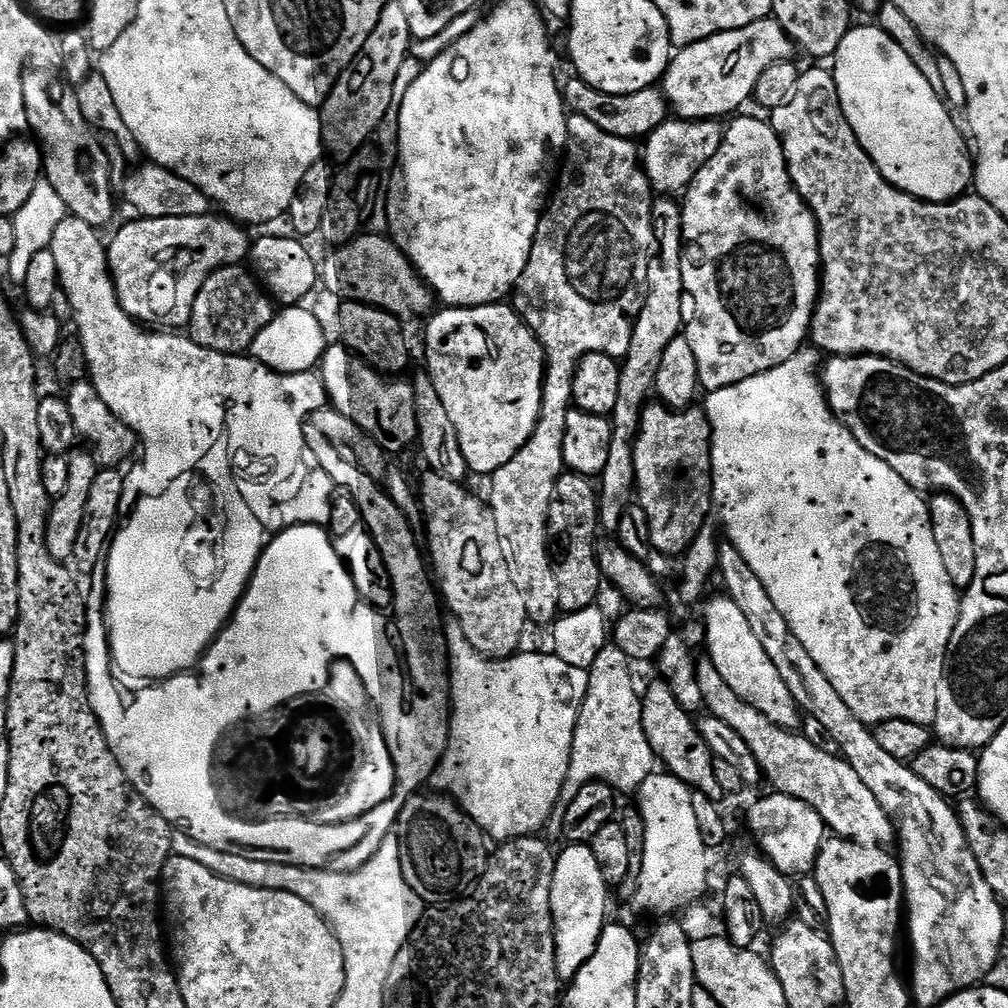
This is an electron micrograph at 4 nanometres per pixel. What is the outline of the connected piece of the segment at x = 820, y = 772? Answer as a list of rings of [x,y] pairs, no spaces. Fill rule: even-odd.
[[[704,658],[697,663],[696,677],[698,687],[702,690],[703,707],[711,715],[722,718],[746,746],[750,746],[750,754],[758,762],[763,779],[773,784],[775,791],[781,796],[798,798],[806,802],[822,819],[825,829],[831,830],[844,840],[853,840],[869,846],[888,846],[894,840],[892,819],[878,806],[878,798],[870,794],[870,789],[858,774],[835,751],[814,746],[802,734],[778,726],[766,718],[754,706],[747,704],[718,674],[714,662]]]

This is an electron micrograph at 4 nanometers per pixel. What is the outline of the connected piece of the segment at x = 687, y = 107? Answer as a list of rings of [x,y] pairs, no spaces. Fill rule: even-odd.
[[[773,18],[750,22],[750,26],[742,26],[738,30],[719,32],[710,38],[679,49],[673,55],[662,81],[662,91],[668,100],[669,109],[681,120],[714,120],[728,115],[731,117],[743,109],[740,107],[744,103],[752,100],[752,91],[754,86],[758,86],[762,70],[766,70],[766,66],[774,66],[774,62],[779,60],[792,60],[794,56],[792,50],[794,43],[791,37]]]

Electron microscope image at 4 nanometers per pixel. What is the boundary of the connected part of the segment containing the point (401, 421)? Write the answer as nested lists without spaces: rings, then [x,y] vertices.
[[[329,343],[318,365],[324,389],[328,392],[328,404],[339,414],[350,418],[373,436],[388,454],[400,452],[417,443],[416,403],[411,383],[404,378],[389,378],[361,357],[344,347],[343,343]]]

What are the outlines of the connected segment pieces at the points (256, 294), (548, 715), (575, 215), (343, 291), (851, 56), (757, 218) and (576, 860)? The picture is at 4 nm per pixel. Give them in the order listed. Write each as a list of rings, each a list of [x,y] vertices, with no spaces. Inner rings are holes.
[[[220,268],[212,272],[210,278],[206,278],[202,290],[198,290],[198,298],[194,298],[194,310],[186,329],[187,335],[198,342],[198,346],[244,354],[251,349],[254,338],[271,322],[274,315],[273,301],[258,283],[257,277],[245,268]]]
[[[451,618],[443,621],[442,631],[448,643],[450,723],[448,748],[436,768],[434,784],[460,805],[485,837],[503,842],[539,833],[560,804],[562,786],[570,770],[574,730],[588,689],[588,669],[570,666],[548,652],[521,651],[505,660],[486,657],[466,642],[462,626]]]
[[[575,114],[568,117],[568,143],[566,145],[566,153],[568,157],[564,160],[564,169],[560,172],[560,181],[555,181],[554,191],[551,193],[550,199],[547,201],[546,207],[540,213],[540,221],[538,222],[538,230],[534,238],[534,246],[530,258],[526,262],[526,270],[522,274],[518,285],[518,293],[520,297],[514,300],[516,313],[519,314],[526,322],[526,326],[530,326],[530,330],[538,338],[538,342],[544,347],[544,359],[546,367],[544,370],[544,385],[542,386],[542,402],[540,406],[540,417],[536,422],[536,429],[526,442],[526,446],[522,446],[522,450],[518,450],[518,454],[514,454],[514,458],[510,462],[506,462],[506,466],[502,466],[498,471],[492,473],[490,483],[492,483],[492,493],[486,496],[486,499],[494,514],[494,522],[498,522],[498,530],[504,537],[504,543],[508,547],[509,568],[511,576],[514,578],[515,586],[518,587],[518,594],[522,596],[522,602],[526,605],[526,612],[529,619],[533,623],[547,624],[553,623],[559,615],[558,602],[558,586],[555,574],[555,565],[551,558],[551,549],[548,543],[548,511],[550,510],[550,498],[554,494],[554,482],[558,482],[558,478],[564,471],[564,451],[562,450],[562,442],[564,441],[564,431],[566,430],[566,414],[573,407],[572,403],[572,387],[574,386],[574,374],[580,360],[591,352],[598,354],[606,354],[623,358],[630,350],[630,338],[632,331],[636,325],[636,317],[640,312],[640,308],[644,304],[644,293],[647,290],[647,267],[650,260],[654,256],[656,248],[654,230],[651,229],[651,212],[652,201],[654,199],[654,189],[648,181],[648,176],[644,173],[642,167],[642,152],[638,147],[635,139],[627,140],[620,138],[614,134],[606,134],[606,130],[600,130],[598,126],[594,126],[594,122],[590,122],[582,116]]]
[[[361,234],[349,244],[342,244],[331,249],[324,264],[319,265],[318,280],[332,296],[341,296],[341,301],[359,300],[361,304],[369,304],[393,314],[422,314],[434,304],[434,293],[424,282],[423,276],[416,271],[407,254],[396,245],[396,241],[384,234]]]
[[[875,23],[864,24],[861,28],[852,26],[838,46],[834,62],[836,65],[831,65],[830,71],[836,83],[842,114],[846,122],[850,122],[850,130],[854,130],[862,150],[870,154],[886,182],[914,198],[935,204],[956,200],[973,187],[974,156],[966,143],[965,133],[962,128],[960,133],[959,126],[952,121],[953,113],[941,93],[926,82],[922,70],[918,70],[910,54],[906,54],[906,50],[902,50],[890,34],[883,32]]]
[[[740,114],[725,127],[722,144],[718,152],[688,185],[682,196],[682,234],[684,249],[682,250],[682,282],[684,295],[682,314],[684,327],[682,334],[690,342],[690,350],[694,350],[694,358],[698,362],[698,378],[701,389],[705,393],[722,390],[726,386],[734,386],[746,378],[754,378],[754,374],[762,374],[782,362],[786,362],[805,347],[812,331],[812,311],[816,308],[816,299],[820,297],[820,278],[822,265],[820,263],[820,231],[816,225],[814,214],[808,209],[808,204],[798,194],[788,173],[788,163],[784,157],[784,147],[780,135],[773,130],[767,119],[759,120],[756,116]]]
[[[572,842],[556,857],[556,869],[550,890],[552,921],[556,927],[556,969],[561,981],[570,982],[584,963],[594,954],[606,923],[610,886],[598,870],[598,861],[591,847],[584,842]]]

